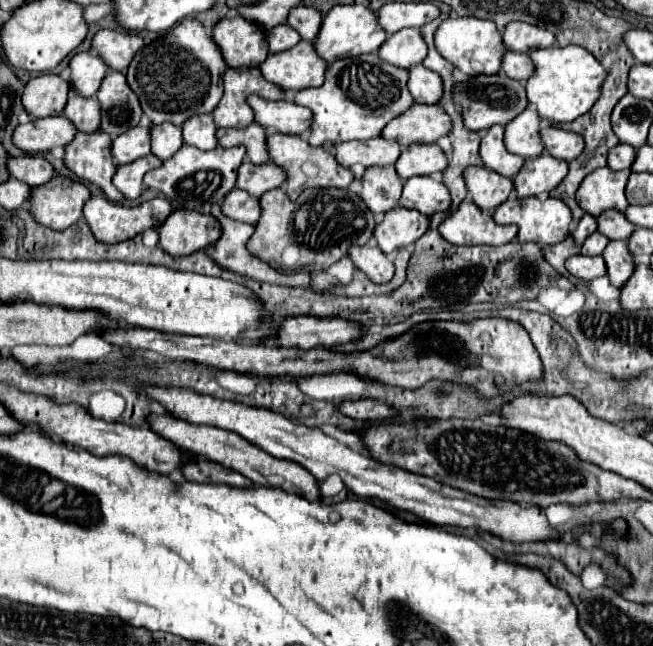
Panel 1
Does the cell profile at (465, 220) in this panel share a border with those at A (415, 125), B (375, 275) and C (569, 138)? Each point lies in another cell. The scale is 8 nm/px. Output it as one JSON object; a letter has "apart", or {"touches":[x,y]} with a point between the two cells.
{"A":"apart","B":"apart","C":"apart"}

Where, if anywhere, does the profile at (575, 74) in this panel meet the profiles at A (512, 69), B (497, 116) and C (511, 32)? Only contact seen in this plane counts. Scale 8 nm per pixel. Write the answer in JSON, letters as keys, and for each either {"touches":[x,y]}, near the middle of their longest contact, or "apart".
{"A":{"touches":[533,67]},"B":{"touches":[526,93]},"C":{"touches":[540,47]}}

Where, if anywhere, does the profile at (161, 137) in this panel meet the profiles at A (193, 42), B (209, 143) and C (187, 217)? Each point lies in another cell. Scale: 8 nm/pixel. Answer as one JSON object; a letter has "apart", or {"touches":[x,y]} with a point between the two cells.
{"A":{"touches":[167,122]},"B":{"touches":[181,134]},"C":"apart"}

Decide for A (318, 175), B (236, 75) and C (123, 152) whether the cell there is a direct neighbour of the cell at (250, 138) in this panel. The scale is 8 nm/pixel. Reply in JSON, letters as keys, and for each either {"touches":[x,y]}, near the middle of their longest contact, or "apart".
{"A":{"touches":[266,147]},"B":{"touches":[235,127]},"C":"apart"}

